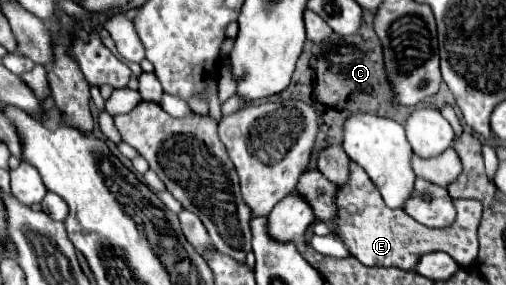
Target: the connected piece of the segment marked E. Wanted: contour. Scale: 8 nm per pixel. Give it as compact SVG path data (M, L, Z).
M350 161L350 179L338 187L334 195L336 217L330 219L332 233L348 247L350 255L368 267L402 267L414 269L418 257L432 251L448 253L460 267L470 267L478 255L478 223L482 217L482 203L476 199L456 199L456 221L444 229L428 229L410 219L402 209L390 209L382 203L378 189L370 183L370 177L362 167Z

